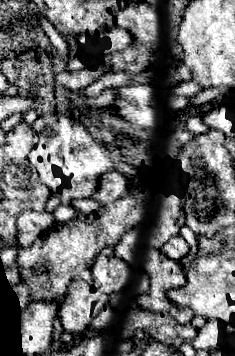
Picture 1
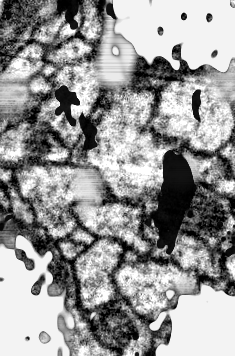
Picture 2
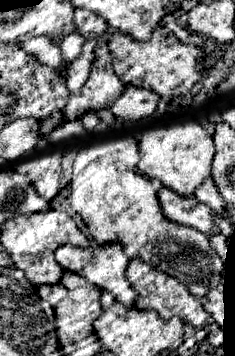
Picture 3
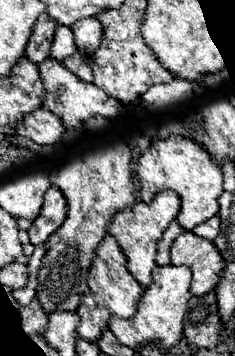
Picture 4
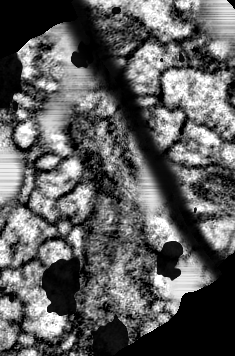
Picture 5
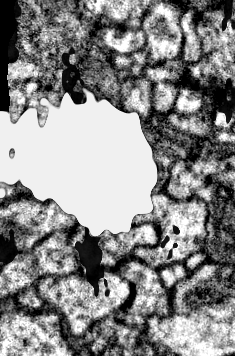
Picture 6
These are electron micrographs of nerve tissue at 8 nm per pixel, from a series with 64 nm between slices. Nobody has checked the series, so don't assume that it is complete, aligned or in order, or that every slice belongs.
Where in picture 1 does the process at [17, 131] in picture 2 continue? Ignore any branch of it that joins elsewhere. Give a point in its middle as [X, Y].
[209, 195]

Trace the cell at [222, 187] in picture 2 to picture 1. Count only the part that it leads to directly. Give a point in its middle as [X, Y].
[112, 186]

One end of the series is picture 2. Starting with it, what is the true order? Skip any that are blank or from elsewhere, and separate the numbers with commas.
2, 3, 4, 5, 6, 1

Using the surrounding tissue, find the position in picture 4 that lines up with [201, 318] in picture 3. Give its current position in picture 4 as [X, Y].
[89, 325]

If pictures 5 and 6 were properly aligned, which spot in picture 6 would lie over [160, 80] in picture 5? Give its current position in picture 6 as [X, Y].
[127, 284]

